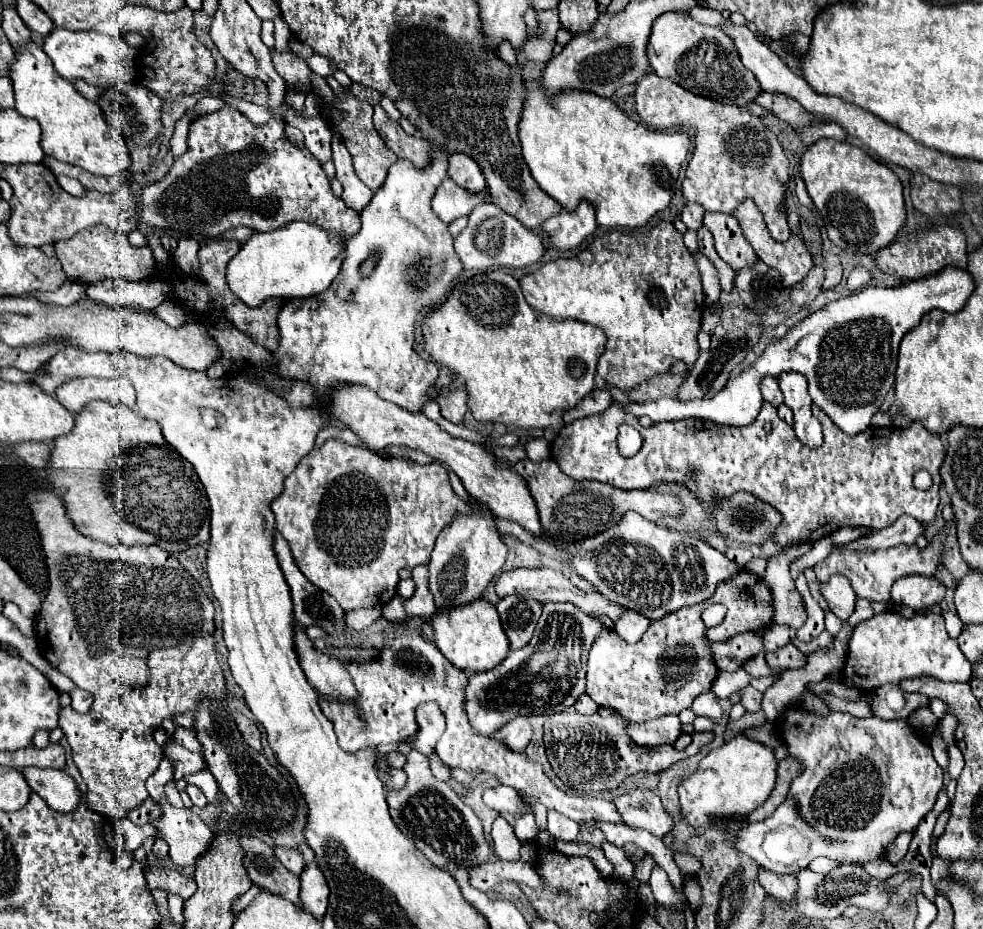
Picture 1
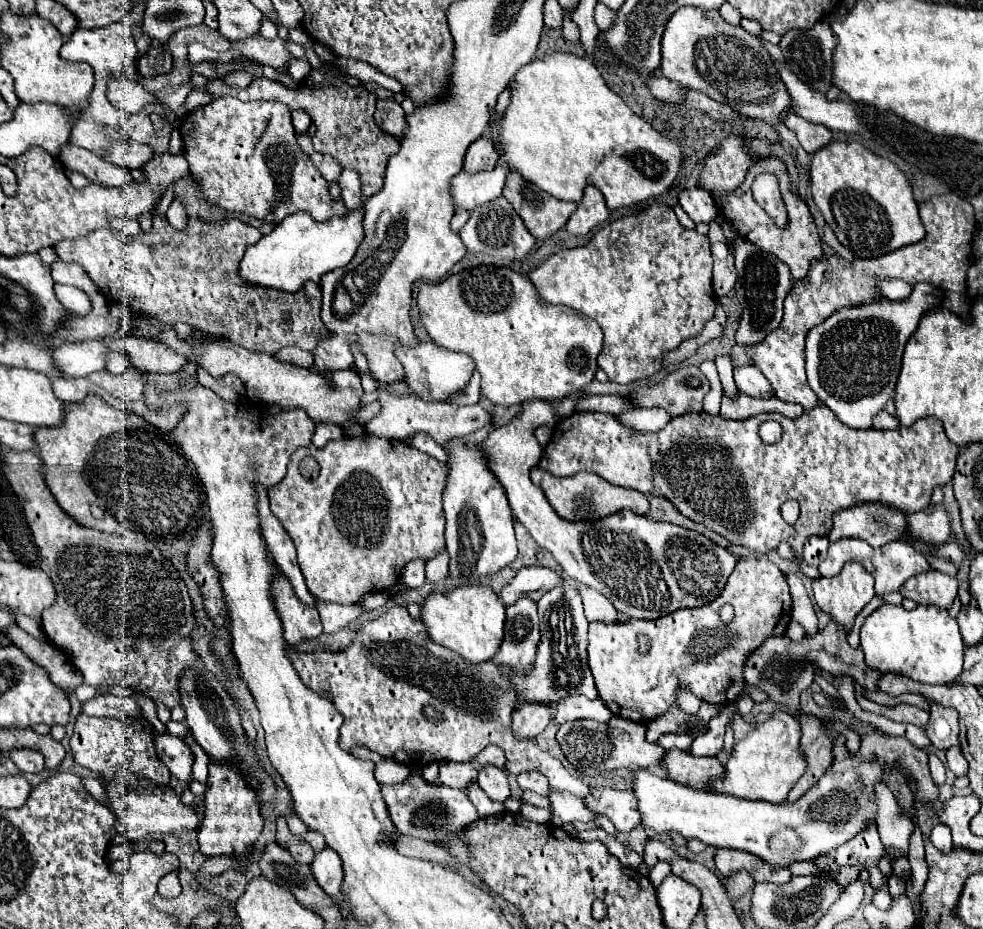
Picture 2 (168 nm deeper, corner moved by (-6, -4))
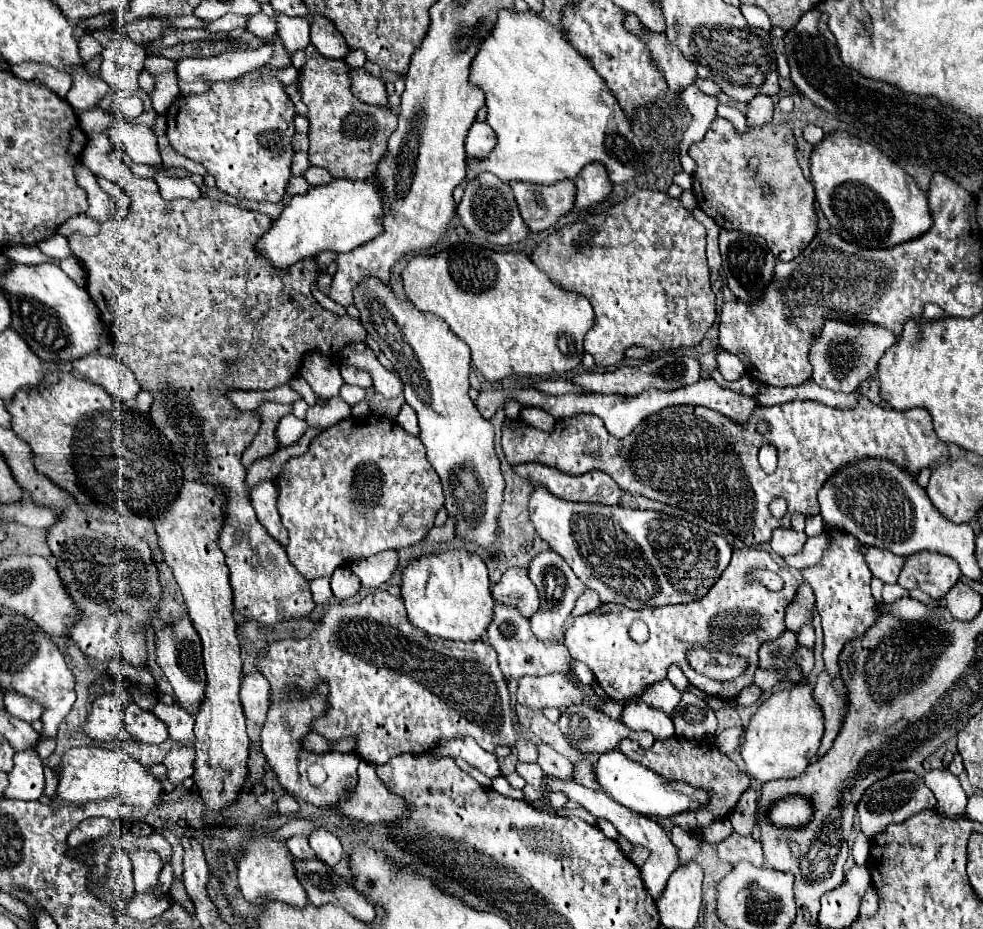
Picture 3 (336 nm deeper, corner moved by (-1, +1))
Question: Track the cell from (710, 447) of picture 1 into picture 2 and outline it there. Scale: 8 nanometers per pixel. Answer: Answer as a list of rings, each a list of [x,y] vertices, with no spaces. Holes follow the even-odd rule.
[[[816,405],[816,409],[804,411],[802,417],[796,419],[788,419],[778,413],[760,413],[744,421],[732,421],[706,411],[688,413],[674,417],[656,433],[628,431],[614,415],[608,413],[572,413],[556,423],[552,441],[544,447],[542,459],[536,467],[558,477],[590,471],[604,477],[608,483],[636,489],[646,495],[662,495],[682,515],[706,525],[730,543],[738,543],[756,553],[768,553],[776,549],[780,541],[788,541],[798,557],[802,557],[804,541],[812,535],[828,535],[832,529],[832,513],[838,509],[846,509],[862,501],[882,501],[912,515],[928,507],[932,489],[942,487],[952,479],[956,457],[958,447],[946,439],[942,421],[936,417],[918,419],[908,429],[850,429],[848,425],[842,425],[826,405]],[[768,419],[780,421],[782,425],[782,439],[772,445],[764,445],[756,439],[758,425]],[[786,499],[796,499],[800,503],[800,517],[794,525],[788,525],[780,515],[780,507]]]

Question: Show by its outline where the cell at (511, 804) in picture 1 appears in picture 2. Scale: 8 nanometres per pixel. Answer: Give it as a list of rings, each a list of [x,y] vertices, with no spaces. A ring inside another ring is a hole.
[[[486,765],[484,769],[480,769],[478,783],[488,793],[488,797],[494,801],[504,803],[506,797],[510,795],[510,787],[508,787],[508,779],[506,779],[504,769],[498,769],[494,765]]]

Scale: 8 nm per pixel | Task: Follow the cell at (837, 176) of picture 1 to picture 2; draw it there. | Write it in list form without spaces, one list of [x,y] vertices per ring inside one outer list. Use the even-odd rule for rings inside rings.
[[[832,141],[818,149],[812,155],[810,181],[814,203],[826,223],[856,257],[880,257],[926,237],[906,175],[890,159],[874,155],[858,141]]]

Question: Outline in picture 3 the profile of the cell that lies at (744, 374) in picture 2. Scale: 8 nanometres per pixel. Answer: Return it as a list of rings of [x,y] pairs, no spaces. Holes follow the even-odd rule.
[[[721,352],[717,356],[717,366],[719,366],[719,372],[723,374],[725,380],[739,380],[743,374],[745,374],[745,364],[733,356],[733,354],[727,354],[727,352]]]

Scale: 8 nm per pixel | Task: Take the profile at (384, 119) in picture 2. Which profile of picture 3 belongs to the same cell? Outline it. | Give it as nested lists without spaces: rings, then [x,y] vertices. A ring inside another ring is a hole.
[[[365,68],[359,70],[349,70],[349,74],[353,76],[353,94],[363,100],[365,104],[375,104],[375,106],[389,106],[389,94],[385,90],[385,84],[371,76],[369,72],[365,72]]]

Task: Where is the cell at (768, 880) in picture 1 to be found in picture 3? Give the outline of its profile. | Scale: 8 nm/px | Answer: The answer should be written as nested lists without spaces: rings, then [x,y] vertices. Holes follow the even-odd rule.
[[[733,832],[729,838],[725,838],[723,842],[717,844],[717,856],[719,856],[719,860],[729,862],[731,866],[735,866],[741,860],[747,860],[747,862],[755,864],[757,868],[761,868],[765,862],[761,844],[757,840],[753,840],[751,836],[741,836],[737,832]]]

